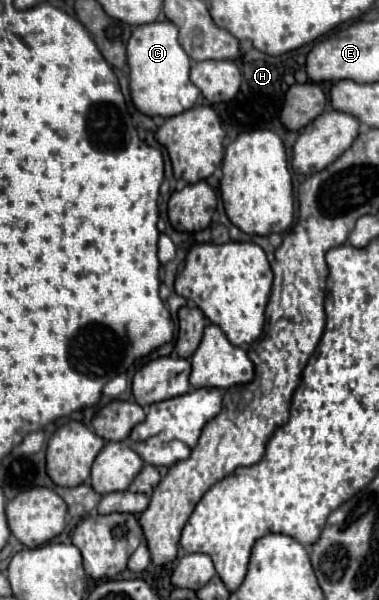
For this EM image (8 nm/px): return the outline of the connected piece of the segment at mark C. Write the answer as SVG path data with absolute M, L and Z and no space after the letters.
M164 22L138 26L128 40L130 96L134 106L148 116L176 116L196 104L200 90L190 82L190 58L178 44L178 28Z

